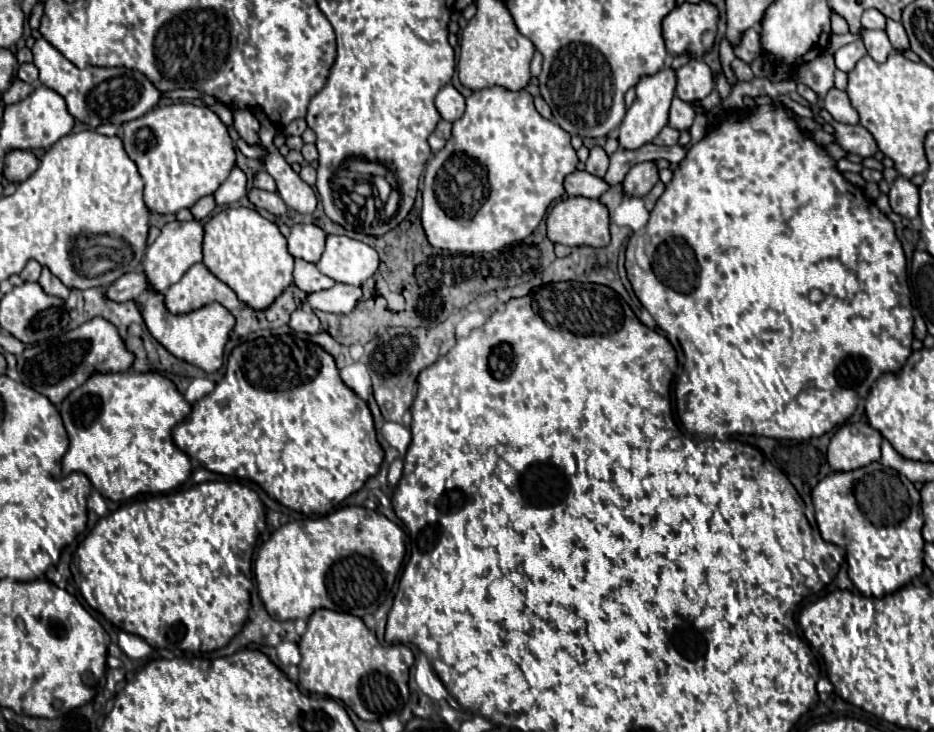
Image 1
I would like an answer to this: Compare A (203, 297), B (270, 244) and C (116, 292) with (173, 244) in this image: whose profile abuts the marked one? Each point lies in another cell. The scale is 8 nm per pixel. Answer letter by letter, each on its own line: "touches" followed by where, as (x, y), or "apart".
A: touches (183, 273)
B: touches (202, 241)
C: touches (146, 277)

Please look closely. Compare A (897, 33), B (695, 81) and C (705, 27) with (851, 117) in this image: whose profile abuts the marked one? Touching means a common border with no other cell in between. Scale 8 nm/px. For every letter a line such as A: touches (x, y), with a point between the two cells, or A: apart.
A: apart
B: apart
C: apart

